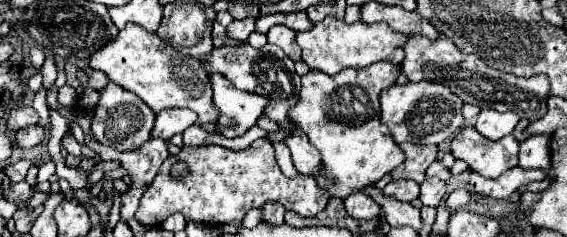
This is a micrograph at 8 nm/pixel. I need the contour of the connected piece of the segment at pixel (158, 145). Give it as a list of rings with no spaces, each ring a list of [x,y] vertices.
[[[85,134],[85,143],[102,161],[120,161],[124,168],[128,168],[132,184],[128,186],[128,192],[122,194],[122,206],[120,206],[120,218],[130,220],[138,208],[138,202],[146,188],[152,184],[160,164],[170,156],[168,144],[164,140],[150,138],[140,146],[140,150],[134,152],[118,152],[111,146],[97,143],[88,134]]]

